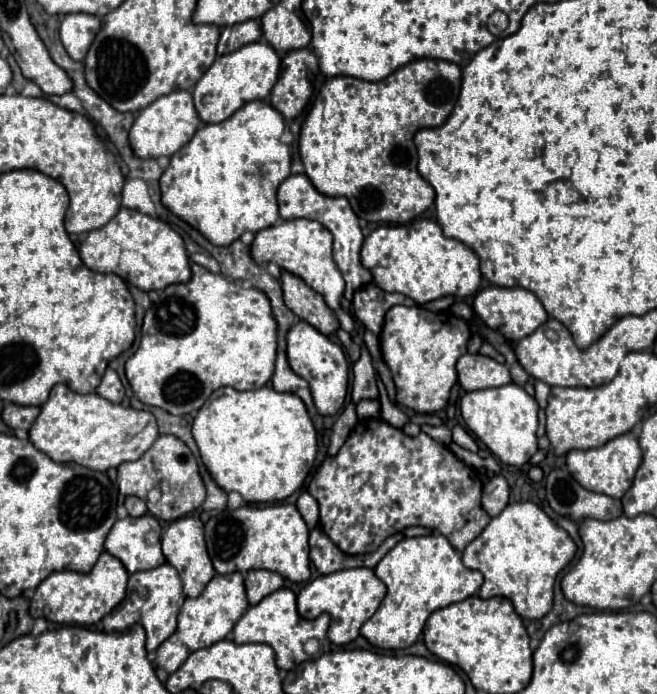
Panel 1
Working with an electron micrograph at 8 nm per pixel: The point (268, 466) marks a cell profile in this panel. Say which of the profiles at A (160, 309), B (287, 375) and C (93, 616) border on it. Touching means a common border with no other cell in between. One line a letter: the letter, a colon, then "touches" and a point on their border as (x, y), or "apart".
A: touches (230, 387)
B: touches (292, 393)
C: apart

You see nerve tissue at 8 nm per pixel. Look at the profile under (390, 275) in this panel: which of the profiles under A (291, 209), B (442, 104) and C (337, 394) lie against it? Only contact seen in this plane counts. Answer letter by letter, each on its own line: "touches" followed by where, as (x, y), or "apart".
A: touches (363, 264)
B: touches (409, 221)
C: apart

